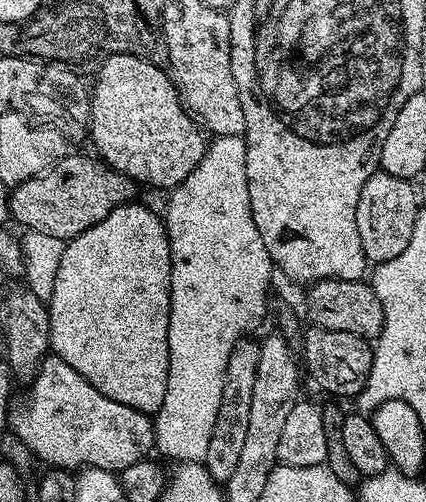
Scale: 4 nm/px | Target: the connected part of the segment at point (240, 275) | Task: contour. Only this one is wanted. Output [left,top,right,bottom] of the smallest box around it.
[153,134,276,463]

